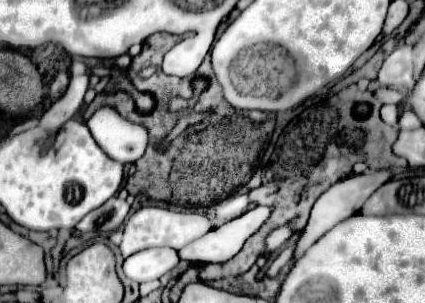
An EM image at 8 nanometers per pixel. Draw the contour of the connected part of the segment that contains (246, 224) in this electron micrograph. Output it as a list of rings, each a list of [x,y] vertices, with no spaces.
[[[255,206],[253,210],[233,218],[213,230],[209,230],[199,240],[187,244],[179,250],[179,258],[191,264],[211,264],[211,262],[227,262],[231,260],[245,244],[245,240],[257,232],[263,222],[269,218],[269,206]]]

